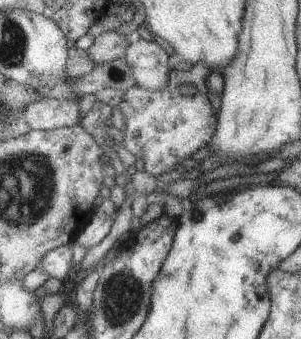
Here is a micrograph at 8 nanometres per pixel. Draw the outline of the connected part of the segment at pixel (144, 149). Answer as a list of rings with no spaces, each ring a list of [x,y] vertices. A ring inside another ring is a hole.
[[[196,62],[191,70],[179,70],[170,75],[168,83],[159,90],[147,90],[143,87],[131,87],[123,93],[118,105],[126,121],[123,144],[126,149],[137,156],[143,168],[155,174],[170,171],[177,173],[175,166],[186,158],[192,158],[199,148],[207,147],[216,132],[218,114],[211,105],[207,95],[205,80],[209,68],[205,63]],[[183,84],[195,86],[198,89],[194,95],[181,93]]]

